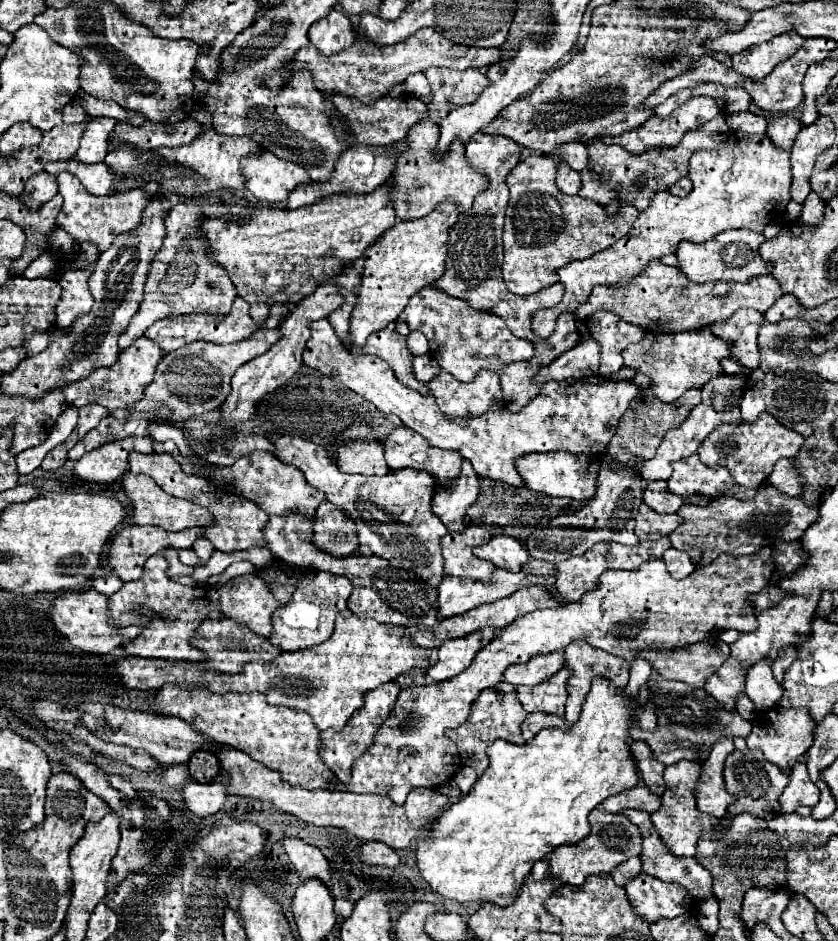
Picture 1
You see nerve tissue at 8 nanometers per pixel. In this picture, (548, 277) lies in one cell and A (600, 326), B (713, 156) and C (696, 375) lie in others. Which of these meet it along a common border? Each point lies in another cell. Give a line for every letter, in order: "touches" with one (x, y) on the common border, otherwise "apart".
A: apart
B: touches (600, 250)
C: apart

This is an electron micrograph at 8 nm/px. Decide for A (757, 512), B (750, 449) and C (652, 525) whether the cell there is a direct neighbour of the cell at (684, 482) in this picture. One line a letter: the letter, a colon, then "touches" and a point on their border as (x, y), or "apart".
A: touches (737, 498)
B: touches (727, 470)
C: apart

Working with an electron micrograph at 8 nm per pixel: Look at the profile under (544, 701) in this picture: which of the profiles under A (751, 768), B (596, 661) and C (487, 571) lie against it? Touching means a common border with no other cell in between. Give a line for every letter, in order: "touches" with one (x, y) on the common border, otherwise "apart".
A: apart
B: touches (566, 689)
C: apart

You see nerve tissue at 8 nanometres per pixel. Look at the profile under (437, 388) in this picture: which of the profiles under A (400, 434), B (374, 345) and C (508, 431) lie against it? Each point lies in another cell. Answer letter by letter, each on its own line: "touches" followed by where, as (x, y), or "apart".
A: apart
B: touches (428, 389)
C: touches (462, 417)

